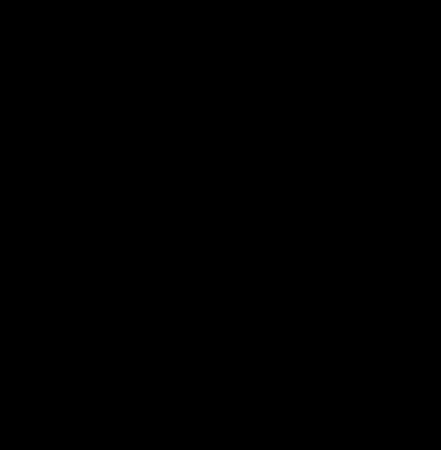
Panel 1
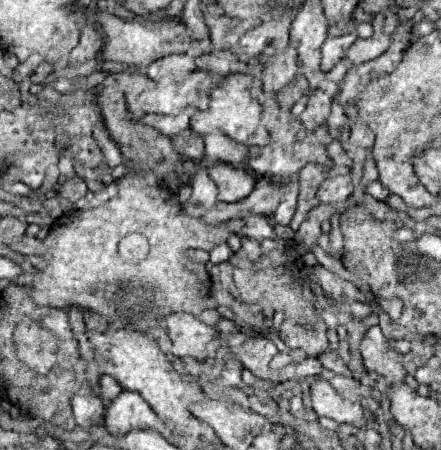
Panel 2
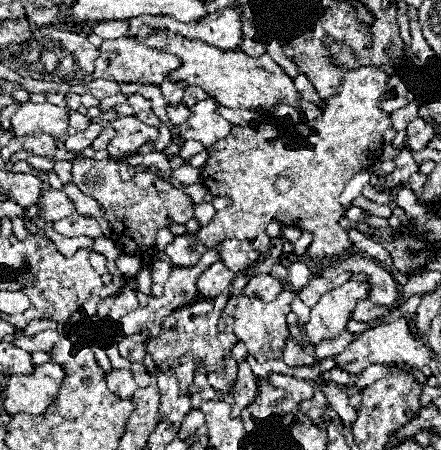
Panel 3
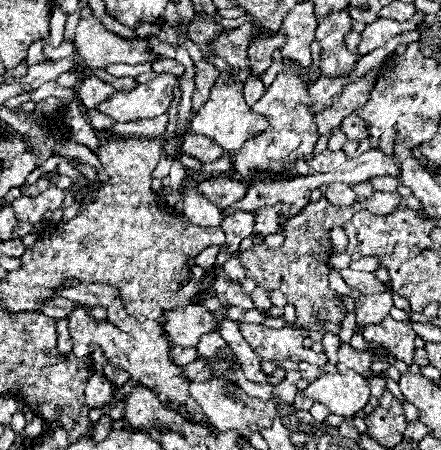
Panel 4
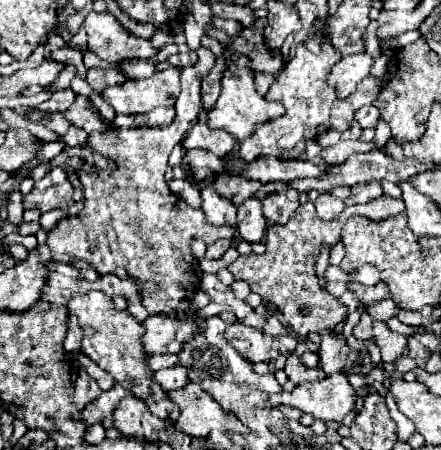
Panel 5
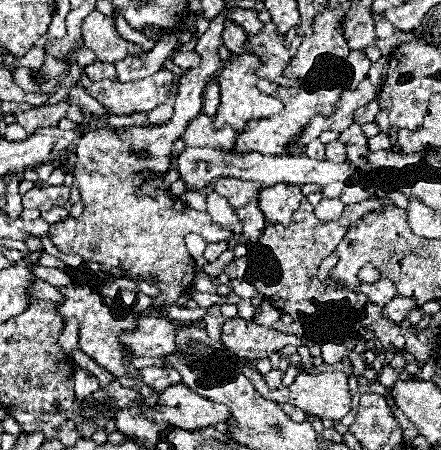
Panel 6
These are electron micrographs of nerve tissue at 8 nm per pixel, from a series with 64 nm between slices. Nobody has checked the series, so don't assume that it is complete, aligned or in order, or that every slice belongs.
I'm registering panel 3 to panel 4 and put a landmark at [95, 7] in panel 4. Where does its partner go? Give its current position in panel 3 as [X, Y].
[421, 374]

